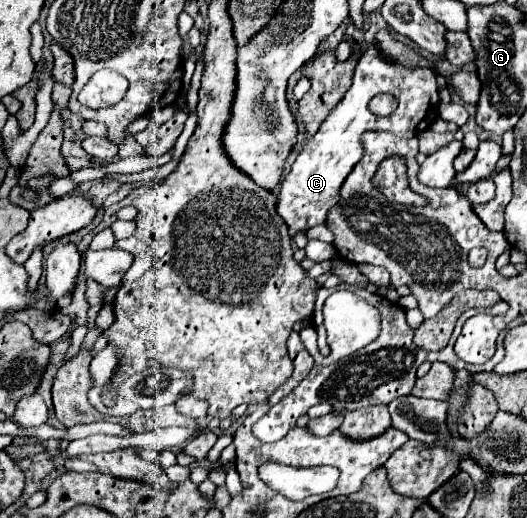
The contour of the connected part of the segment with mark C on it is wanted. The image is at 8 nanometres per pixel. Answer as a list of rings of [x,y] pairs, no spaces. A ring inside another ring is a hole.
[[[372,44],[364,54],[362,58],[358,60],[358,66],[356,66],[356,72],[354,72],[354,82],[350,86],[350,90],[346,92],[346,96],[342,98],[342,102],[336,104],[336,108],[328,114],[328,118],[322,122],[320,130],[314,134],[312,140],[306,142],[306,146],[302,148],[302,152],[298,154],[296,162],[292,164],[292,170],[288,172],[288,176],[284,178],[282,182],[282,190],[280,190],[280,200],[278,200],[278,214],[284,218],[284,222],[288,224],[288,230],[290,230],[290,236],[294,236],[298,230],[302,228],[312,228],[316,224],[324,224],[326,220],[326,214],[328,210],[338,202],[340,198],[340,186],[342,182],[346,180],[346,176],[352,172],[352,168],[356,166],[356,162],[362,158],[362,134],[366,132],[390,132],[398,138],[412,138],[412,136],[418,136],[420,132],[424,132],[426,128],[430,128],[430,124],[438,118],[438,104],[440,98],[438,98],[438,86],[436,86],[436,72],[432,68],[426,68],[426,66],[410,66],[406,68],[404,64],[398,64],[398,62],[392,62],[390,58],[386,58],[378,44]],[[380,92],[386,92],[386,94],[394,94],[396,98],[400,98],[398,102],[398,108],[394,110],[394,114],[390,116],[382,116],[378,118],[376,114],[370,112],[368,108],[368,102],[380,94]]]

